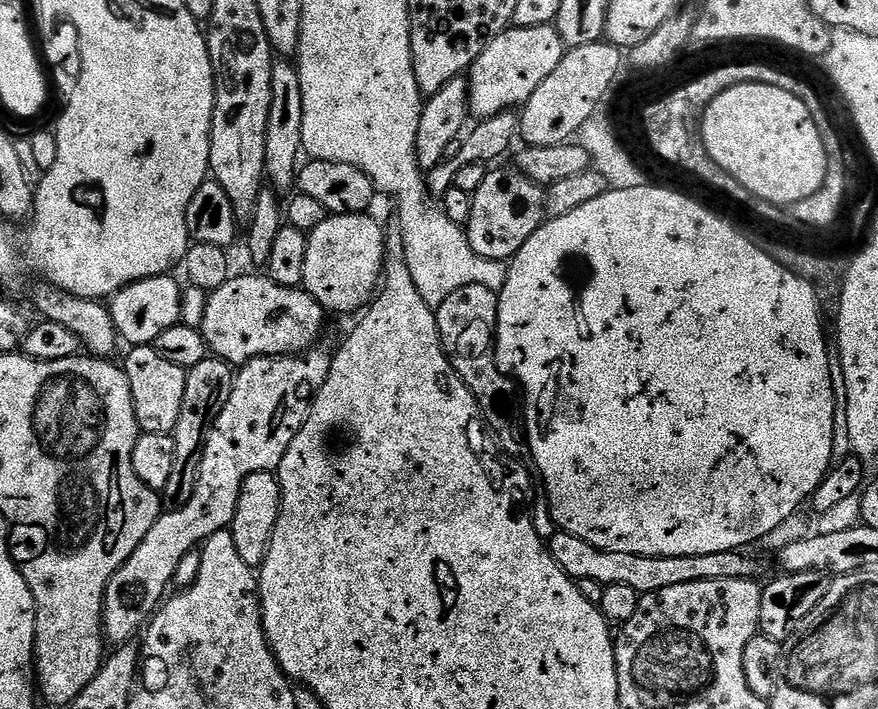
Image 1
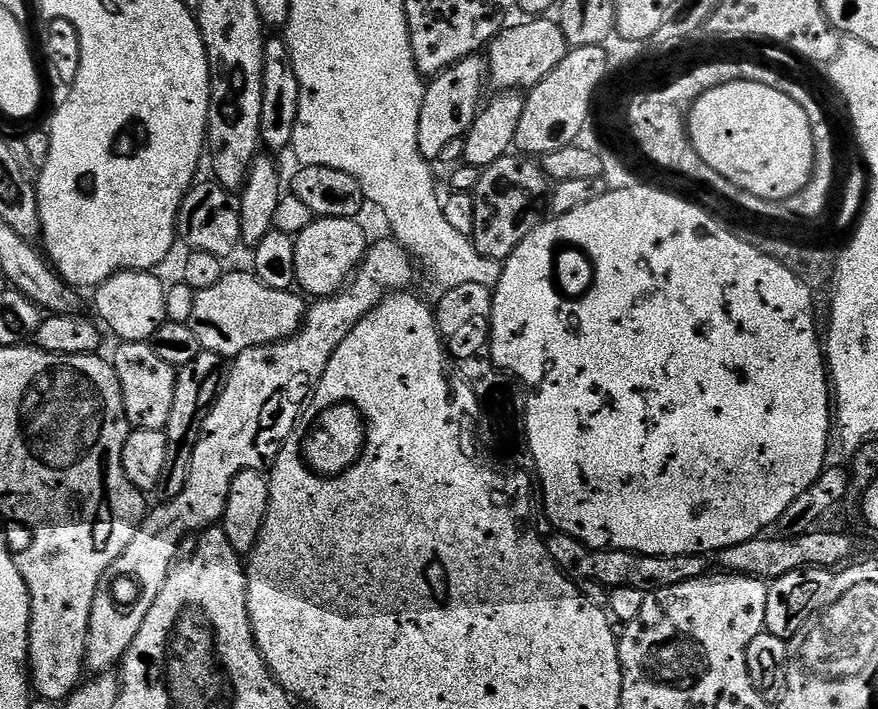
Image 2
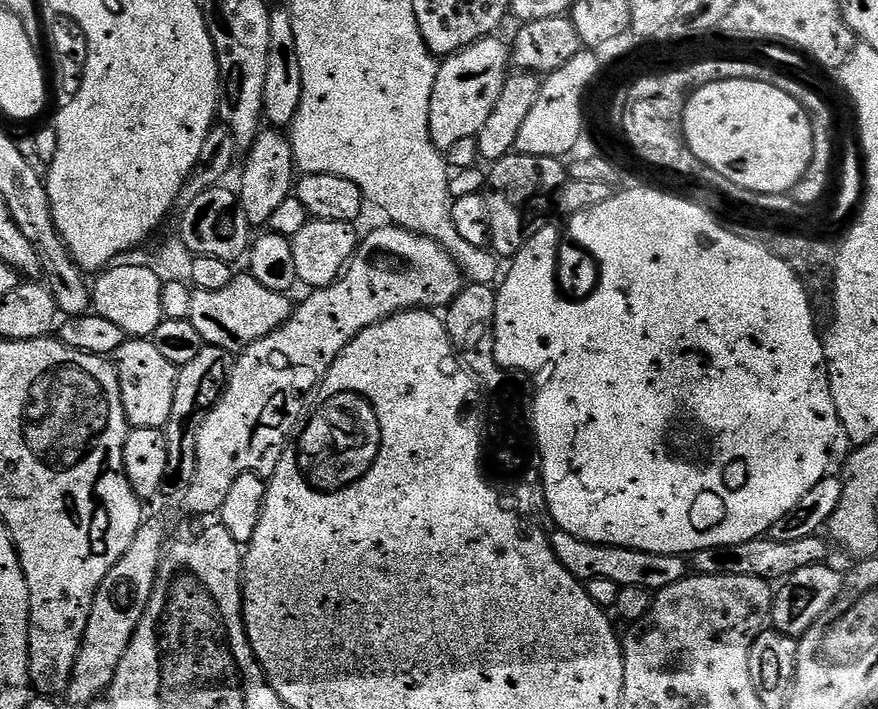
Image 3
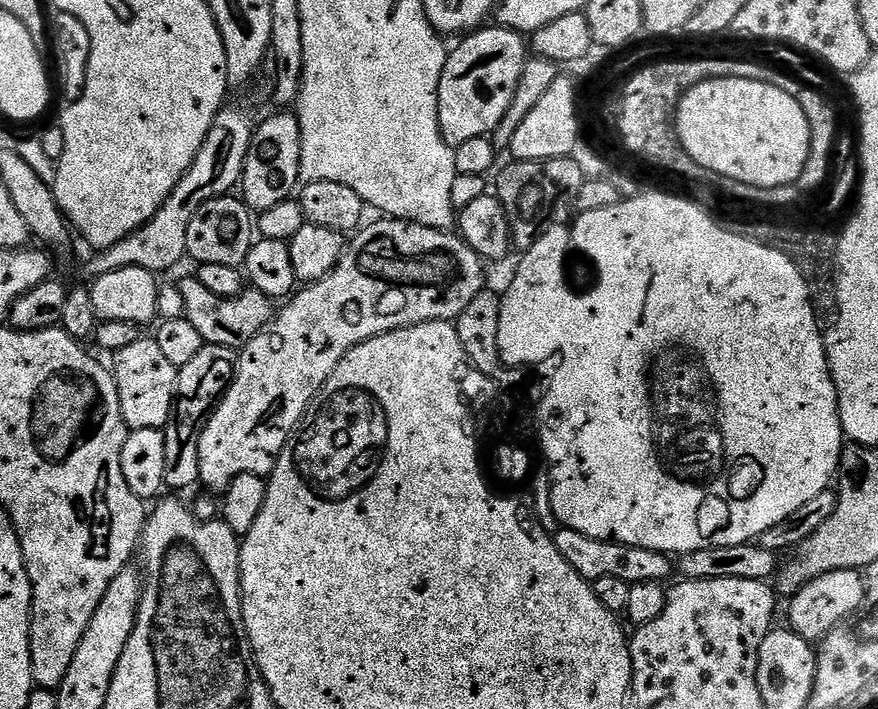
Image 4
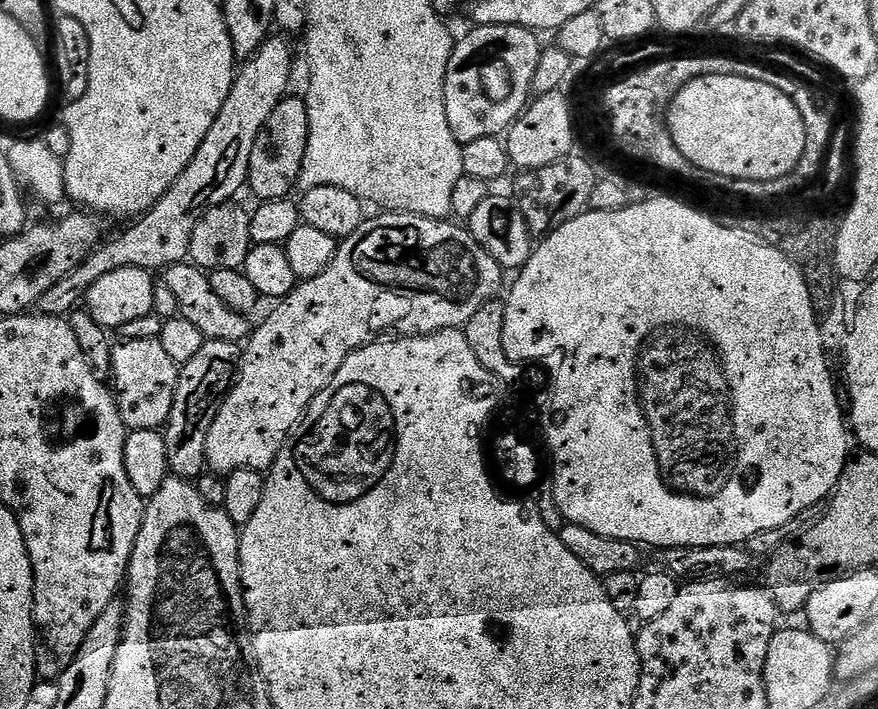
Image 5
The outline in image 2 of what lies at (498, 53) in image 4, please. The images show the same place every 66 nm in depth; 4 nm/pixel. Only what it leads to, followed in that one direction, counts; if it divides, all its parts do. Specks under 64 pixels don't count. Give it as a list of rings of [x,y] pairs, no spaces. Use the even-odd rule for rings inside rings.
[[[477,54],[458,61],[427,85],[419,130],[420,149],[424,156],[435,158],[443,148],[450,147],[459,136],[460,139],[467,137],[475,126],[476,117],[482,111],[482,105],[486,100],[484,87],[489,87],[489,84],[489,63],[483,55]]]

